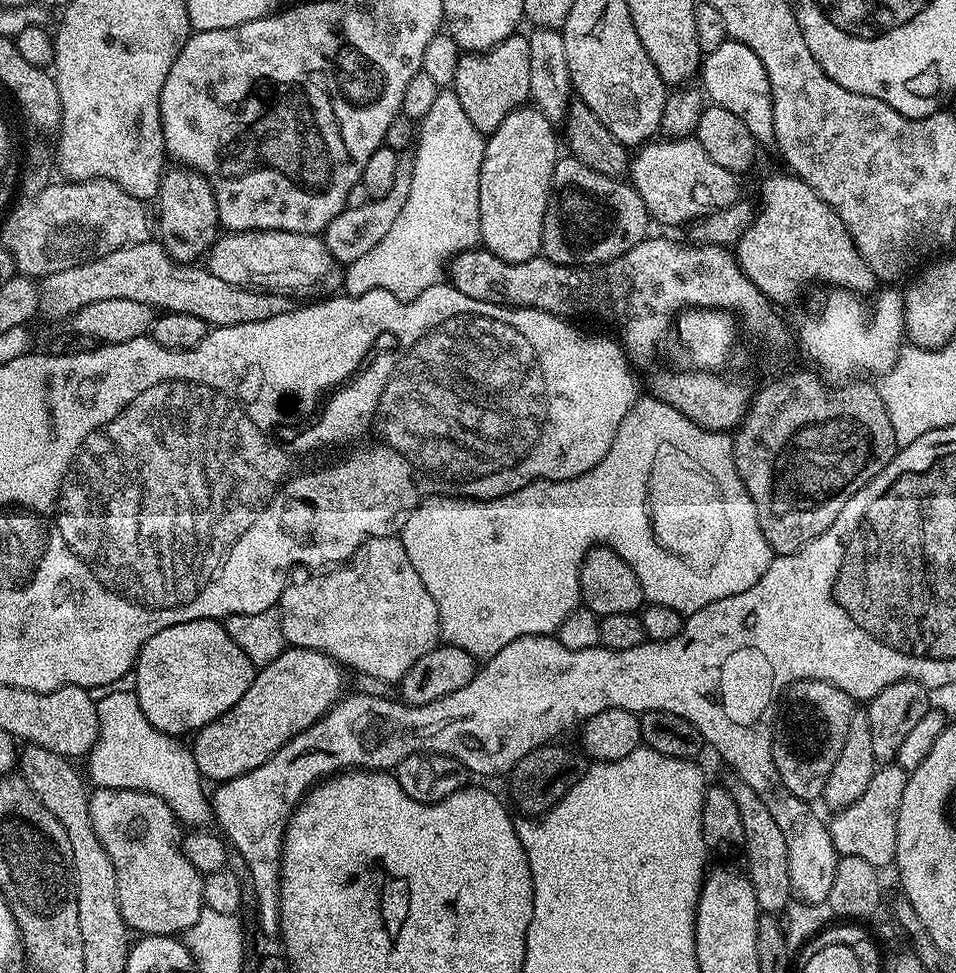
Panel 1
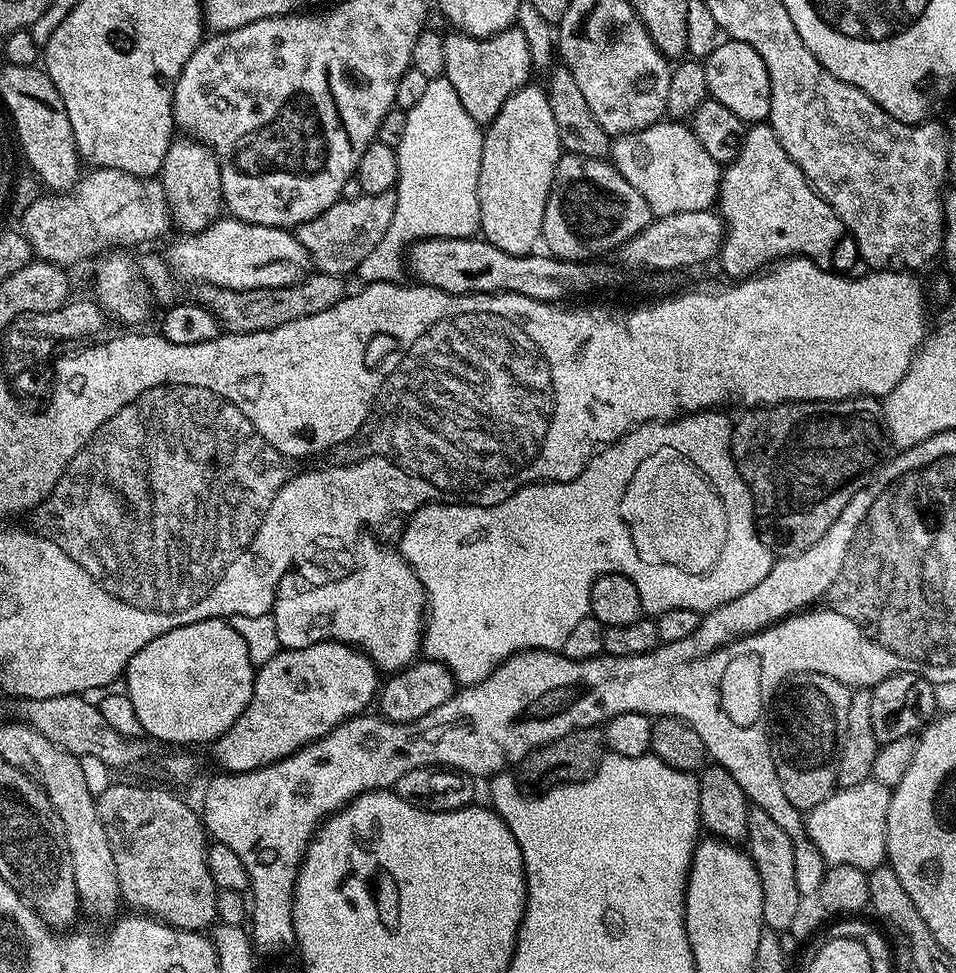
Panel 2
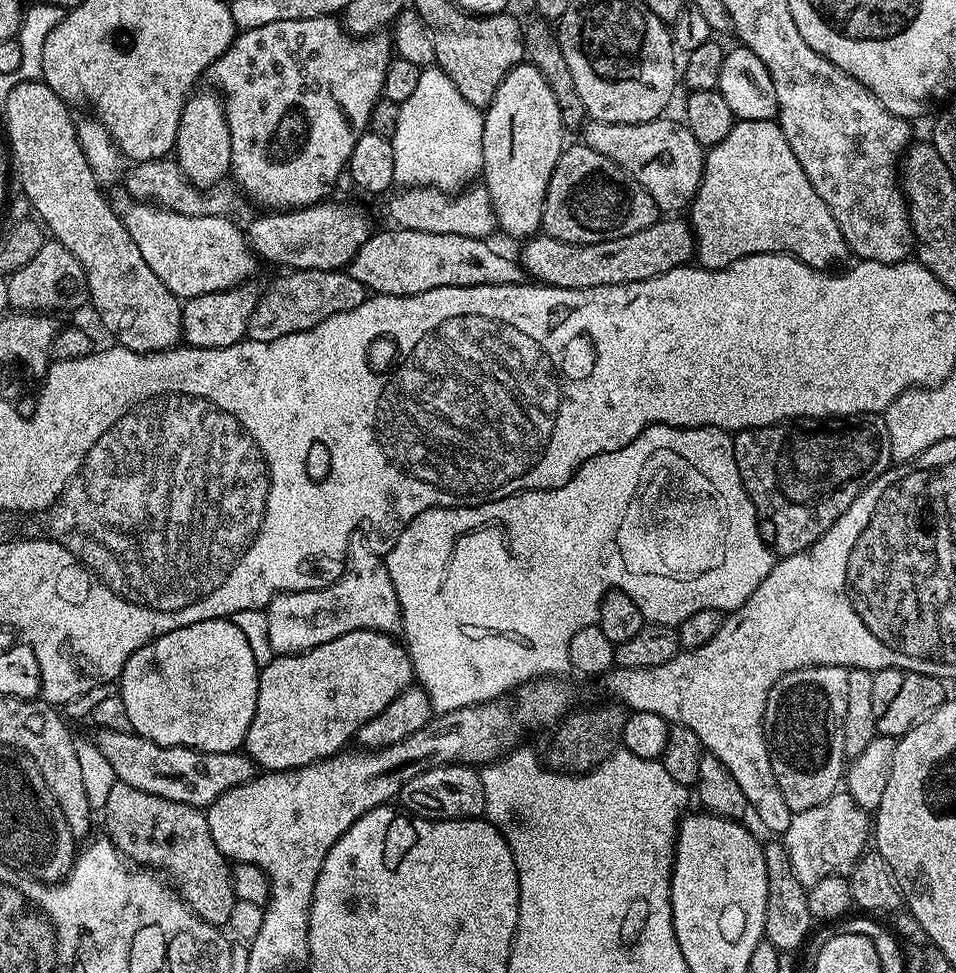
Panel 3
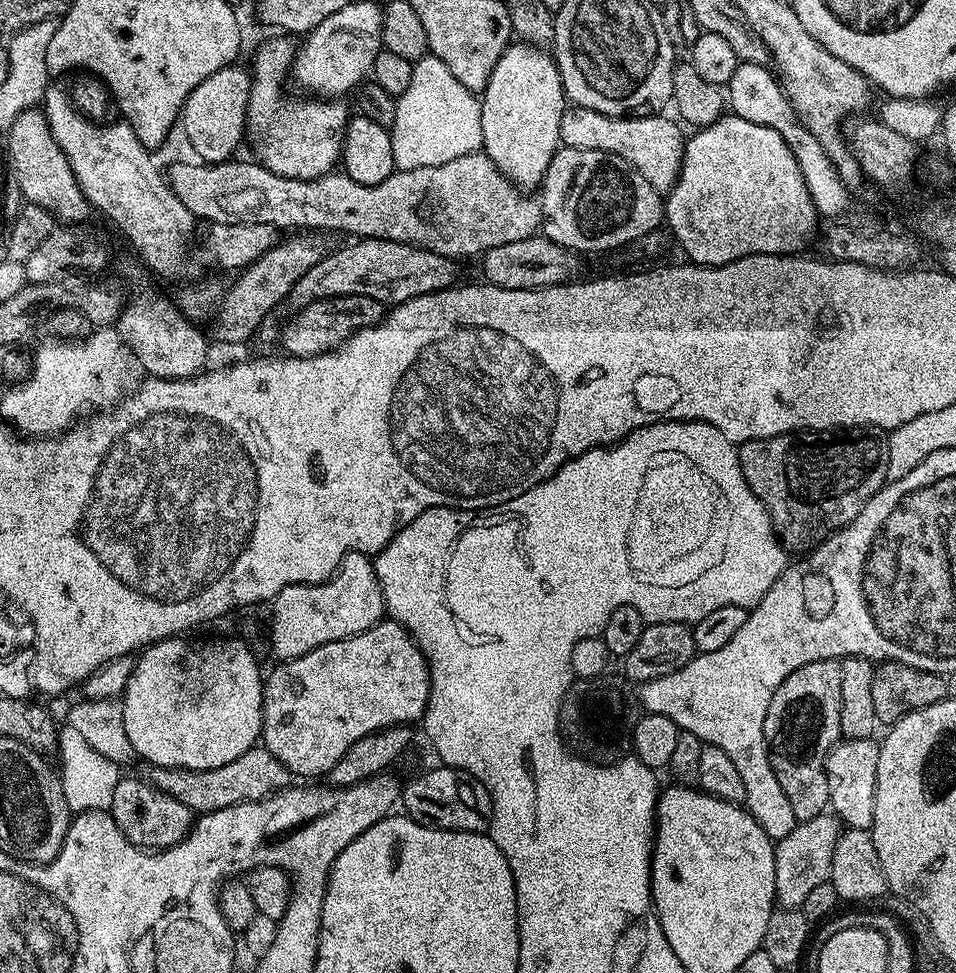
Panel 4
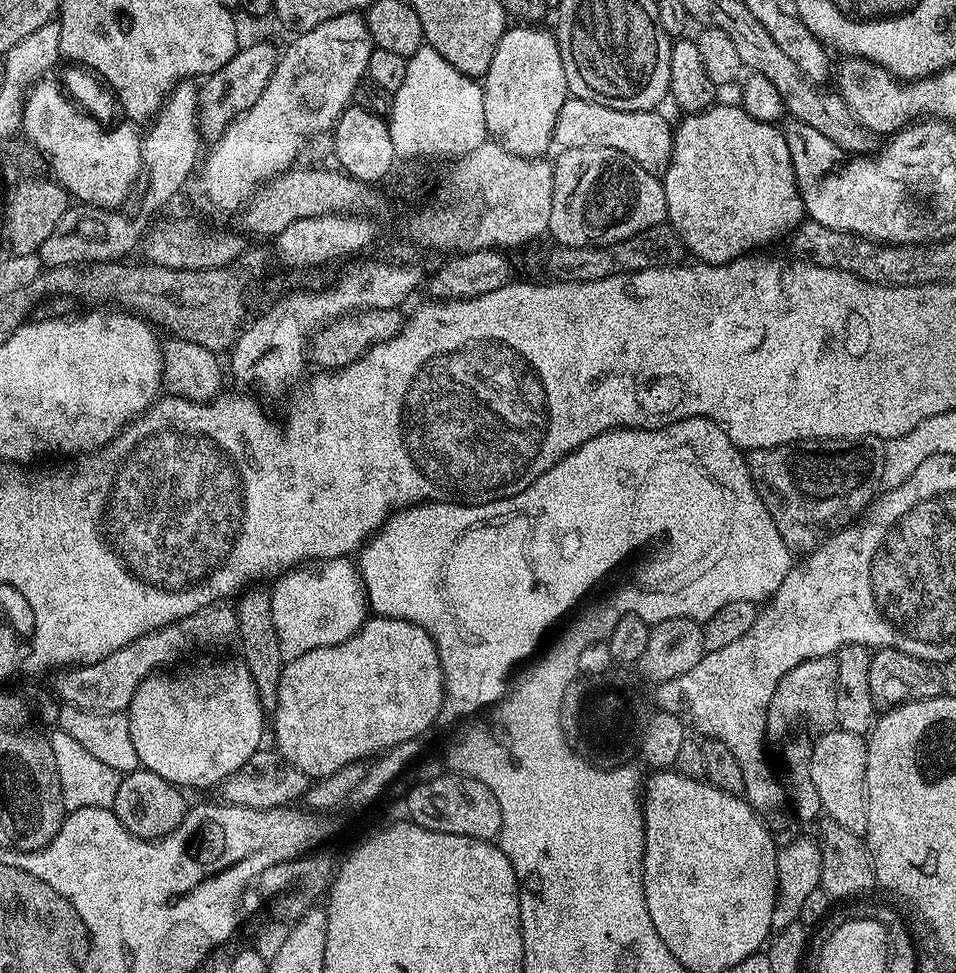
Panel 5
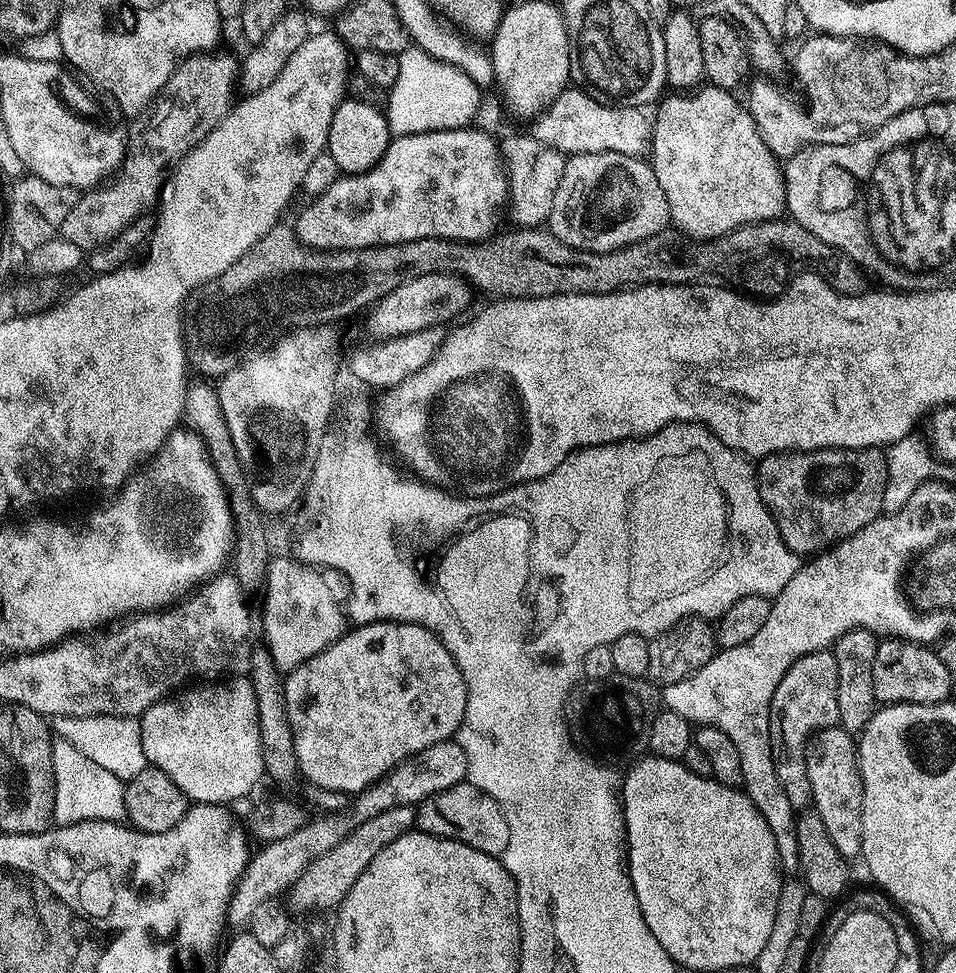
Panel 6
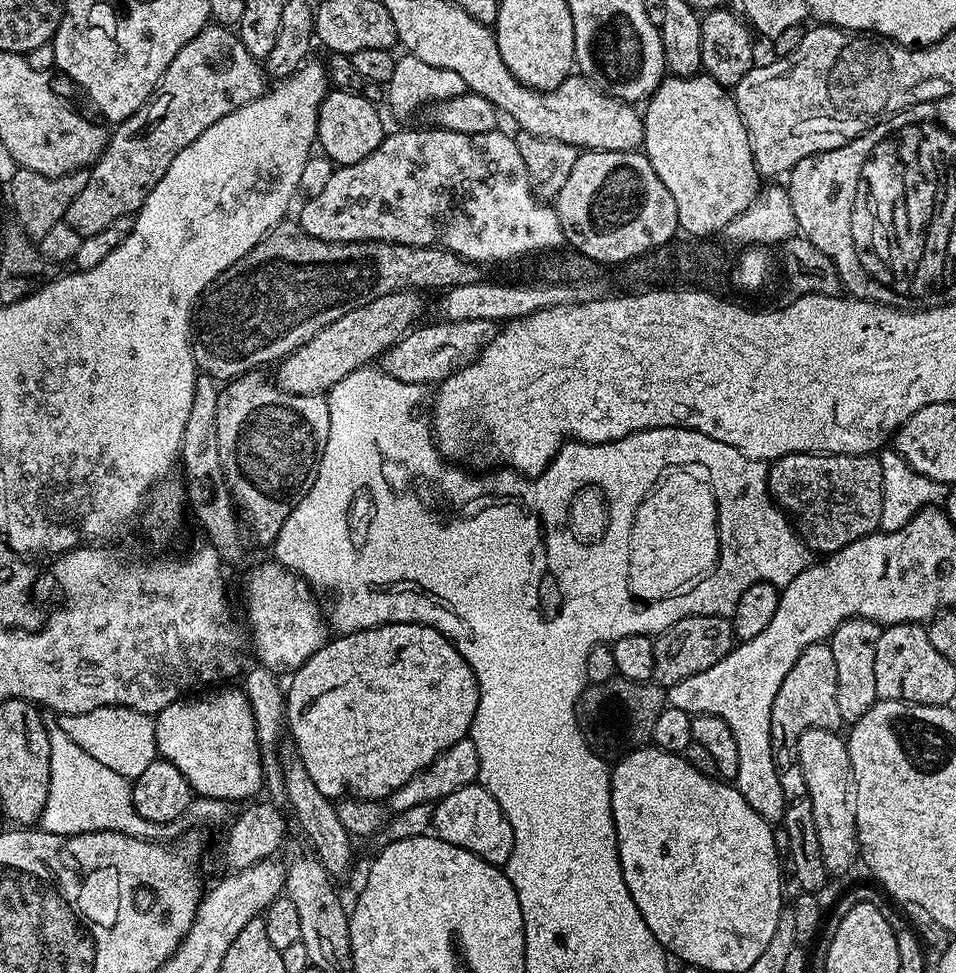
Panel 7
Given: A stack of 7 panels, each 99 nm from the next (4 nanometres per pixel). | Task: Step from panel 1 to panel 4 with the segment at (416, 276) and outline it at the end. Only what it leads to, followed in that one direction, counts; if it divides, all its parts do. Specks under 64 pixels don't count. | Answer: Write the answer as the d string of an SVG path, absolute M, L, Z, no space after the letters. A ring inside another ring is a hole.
M429 54L413 63L410 86L406 86L406 94L397 99L396 117L390 131L397 169L442 166L442 162L454 162L454 158L462 158L471 152L481 151L484 139L480 100L477 93L466 90L466 86L462 86L462 82L458 82L458 78L450 74L450 69L438 57Z

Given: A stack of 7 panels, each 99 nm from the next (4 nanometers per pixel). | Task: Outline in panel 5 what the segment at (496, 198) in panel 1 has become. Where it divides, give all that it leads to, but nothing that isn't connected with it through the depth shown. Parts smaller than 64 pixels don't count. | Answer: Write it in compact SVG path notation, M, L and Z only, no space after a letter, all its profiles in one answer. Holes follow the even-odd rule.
M542 26L509 27L502 34L502 42L498 42L494 62L490 62L490 70L482 78L484 89L484 113L488 135L501 144L506 150L516 152L520 156L539 157L553 143L552 131L556 125L562 106L570 99L566 70L562 66L562 54L555 35Z

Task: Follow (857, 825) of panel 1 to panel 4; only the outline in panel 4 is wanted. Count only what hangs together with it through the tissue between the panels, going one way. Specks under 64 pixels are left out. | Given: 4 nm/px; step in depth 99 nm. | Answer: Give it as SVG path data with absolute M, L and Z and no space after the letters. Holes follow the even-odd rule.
M825 814L797 823L786 838L775 841L774 886L776 904L784 910L803 909L810 890L829 883L832 874L834 846L838 842L842 825L835 815Z

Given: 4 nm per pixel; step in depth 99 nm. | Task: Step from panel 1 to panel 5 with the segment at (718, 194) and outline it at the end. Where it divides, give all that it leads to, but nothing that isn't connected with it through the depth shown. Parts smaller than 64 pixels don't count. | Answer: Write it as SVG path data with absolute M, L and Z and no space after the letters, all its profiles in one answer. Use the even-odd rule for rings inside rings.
M570 98L558 114L556 125L552 131L552 139L555 147L560 150L581 148L582 146L606 146L610 150L618 150L622 154L626 154L626 158L634 158L634 162L638 162L638 166L642 166L642 170L663 174L668 169L668 162L672 157L674 128L671 123L668 125L666 117L659 116L658 113L659 111L656 110L650 112L610 110L606 106L598 106L598 102L586 102L585 100Z

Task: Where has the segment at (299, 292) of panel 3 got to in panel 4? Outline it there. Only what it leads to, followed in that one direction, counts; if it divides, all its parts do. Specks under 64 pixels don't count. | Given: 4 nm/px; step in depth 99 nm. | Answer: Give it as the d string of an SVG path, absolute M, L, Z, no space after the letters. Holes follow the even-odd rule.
M329 296L327 300L303 305L297 312L300 313L290 317L284 328L283 351L293 356L317 356L332 351L358 330L377 324L384 319L386 308L380 301L365 296Z

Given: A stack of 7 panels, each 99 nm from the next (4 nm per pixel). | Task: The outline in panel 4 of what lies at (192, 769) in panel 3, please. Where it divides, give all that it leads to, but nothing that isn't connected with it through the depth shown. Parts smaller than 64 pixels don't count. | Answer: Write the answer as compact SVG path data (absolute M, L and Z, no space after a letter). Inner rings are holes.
M257 746L246 750L234 762L226 762L226 766L218 766L214 770L186 770L185 768L157 768L155 766L147 769L147 783L159 792L167 796L173 796L178 802L182 802L194 814L203 814L222 810L226 806L234 806L242 802L254 802L264 800L273 796L275 792L282 791L293 783L294 777L270 750L263 746Z

